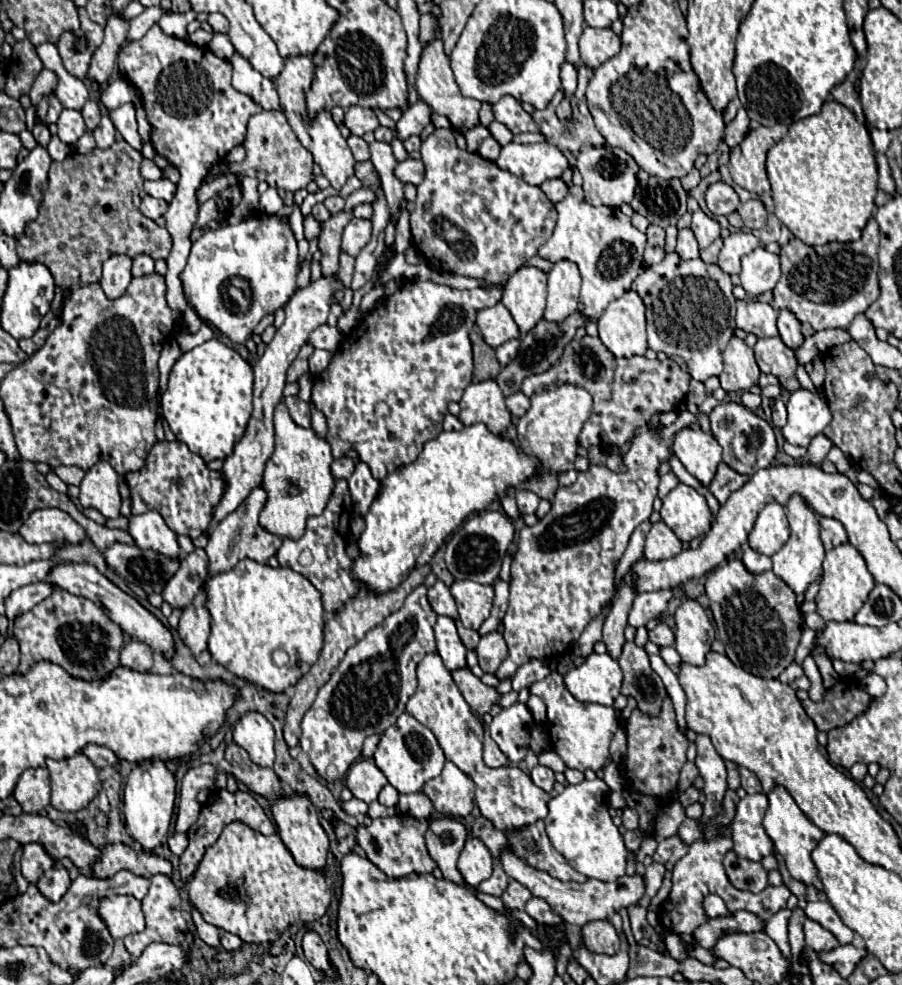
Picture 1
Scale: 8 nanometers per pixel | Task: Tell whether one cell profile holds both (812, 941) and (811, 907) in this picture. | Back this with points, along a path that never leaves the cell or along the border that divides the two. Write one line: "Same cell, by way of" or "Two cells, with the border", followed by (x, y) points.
Two cells, with the border (805, 918), (820, 923), (822, 927), (833, 933), (834, 937), (841, 944)

